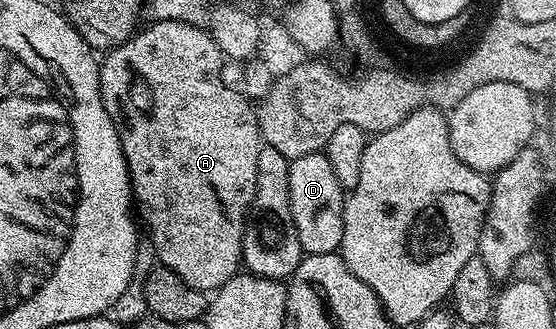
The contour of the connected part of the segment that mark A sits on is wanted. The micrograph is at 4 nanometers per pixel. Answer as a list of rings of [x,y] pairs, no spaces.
[[[153,20],[133,33],[133,37],[120,44],[118,48],[106,51],[101,65],[101,97],[107,114],[117,123],[117,133],[123,146],[125,161],[129,167],[129,180],[133,184],[133,198],[136,211],[145,219],[149,227],[147,239],[154,244],[155,254],[160,267],[175,270],[187,286],[206,294],[212,294],[228,282],[232,276],[238,275],[242,267],[241,247],[245,225],[249,219],[249,210],[255,198],[255,182],[259,170],[259,150],[263,146],[261,131],[257,125],[257,113],[254,105],[241,95],[236,87],[228,88],[221,81],[221,63],[223,57],[219,46],[204,27],[181,21]]]

